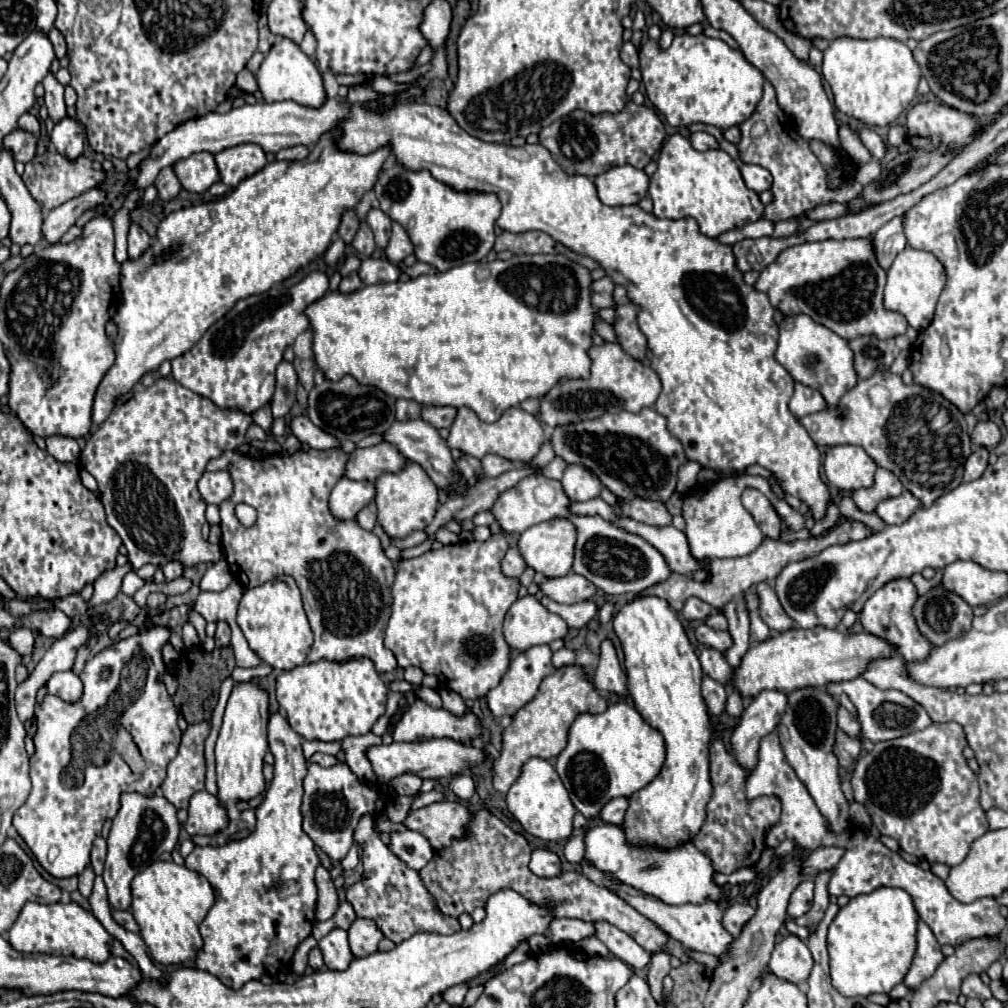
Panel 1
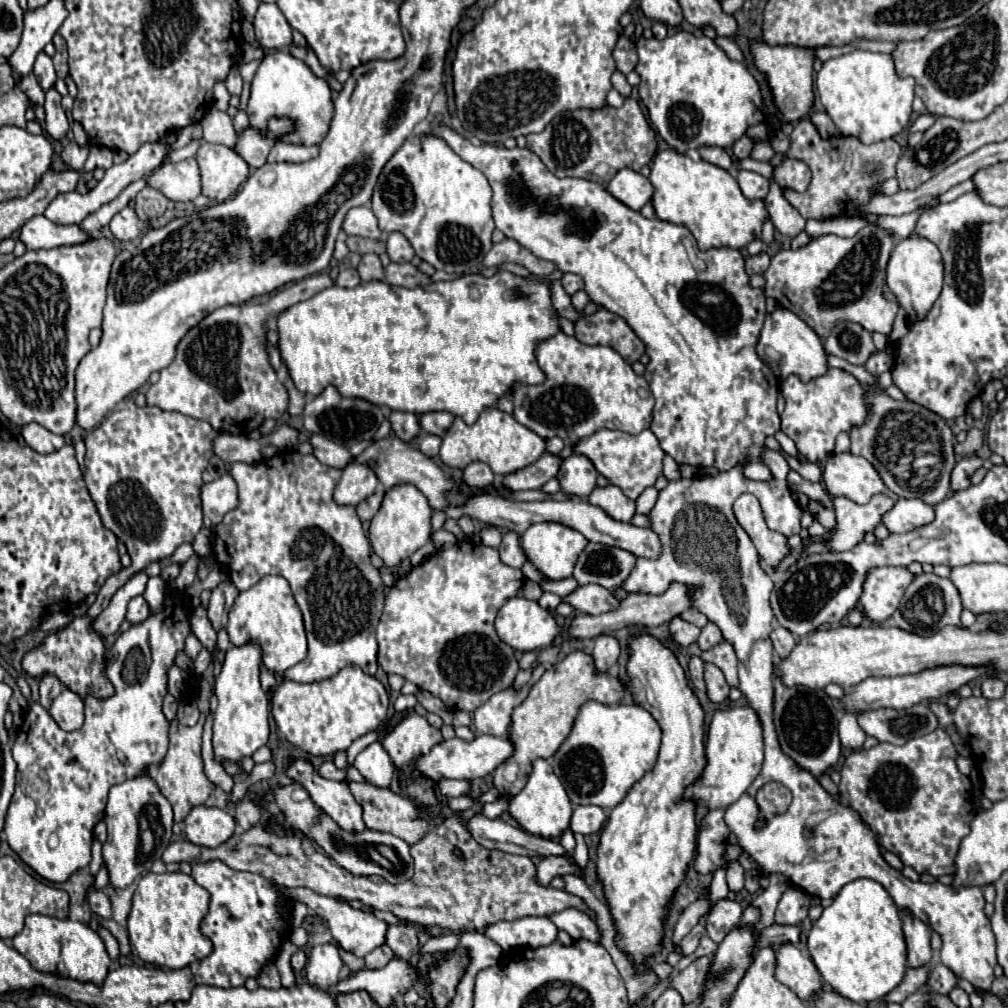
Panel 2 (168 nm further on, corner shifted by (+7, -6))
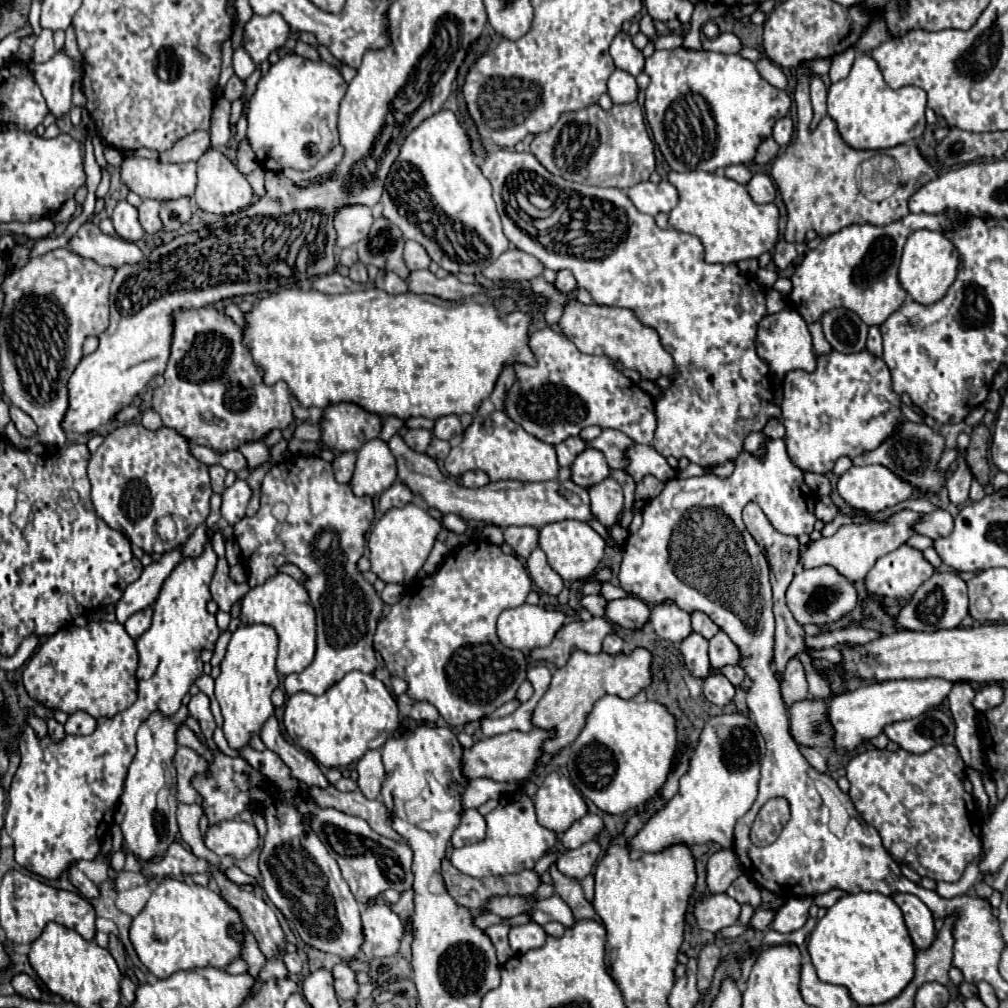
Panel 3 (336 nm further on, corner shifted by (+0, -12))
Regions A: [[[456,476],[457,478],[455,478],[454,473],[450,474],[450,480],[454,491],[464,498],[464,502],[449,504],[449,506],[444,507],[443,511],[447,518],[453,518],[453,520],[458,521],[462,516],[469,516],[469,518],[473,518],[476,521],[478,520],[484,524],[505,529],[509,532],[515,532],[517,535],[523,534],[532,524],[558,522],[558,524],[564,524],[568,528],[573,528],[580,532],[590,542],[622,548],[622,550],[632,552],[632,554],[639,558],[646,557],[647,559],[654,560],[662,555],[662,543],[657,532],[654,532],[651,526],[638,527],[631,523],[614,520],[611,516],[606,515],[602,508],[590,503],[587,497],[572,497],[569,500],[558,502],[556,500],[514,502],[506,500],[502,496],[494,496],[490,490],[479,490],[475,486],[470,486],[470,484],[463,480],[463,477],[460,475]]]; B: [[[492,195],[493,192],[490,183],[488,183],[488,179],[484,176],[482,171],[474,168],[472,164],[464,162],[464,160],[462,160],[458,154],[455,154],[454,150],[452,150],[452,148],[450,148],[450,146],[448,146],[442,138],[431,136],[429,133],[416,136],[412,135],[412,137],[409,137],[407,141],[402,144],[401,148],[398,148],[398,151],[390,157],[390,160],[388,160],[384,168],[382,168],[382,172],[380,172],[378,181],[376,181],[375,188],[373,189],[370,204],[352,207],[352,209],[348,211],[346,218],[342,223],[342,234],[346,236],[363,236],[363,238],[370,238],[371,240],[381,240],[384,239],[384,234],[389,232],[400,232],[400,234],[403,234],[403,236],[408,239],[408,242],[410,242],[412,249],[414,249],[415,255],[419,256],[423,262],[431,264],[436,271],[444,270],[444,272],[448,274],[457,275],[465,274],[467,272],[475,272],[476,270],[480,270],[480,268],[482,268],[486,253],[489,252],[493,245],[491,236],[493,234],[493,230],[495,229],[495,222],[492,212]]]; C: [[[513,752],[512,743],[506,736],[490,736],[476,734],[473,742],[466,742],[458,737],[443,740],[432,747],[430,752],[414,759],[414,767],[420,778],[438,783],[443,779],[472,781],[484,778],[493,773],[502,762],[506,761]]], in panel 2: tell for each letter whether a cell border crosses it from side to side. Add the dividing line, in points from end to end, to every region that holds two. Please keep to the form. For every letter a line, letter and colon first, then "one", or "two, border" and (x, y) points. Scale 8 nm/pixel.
A: one
B: two, border (369, 204), (371, 211), (375, 215), (377, 226), (383, 234)
C: one

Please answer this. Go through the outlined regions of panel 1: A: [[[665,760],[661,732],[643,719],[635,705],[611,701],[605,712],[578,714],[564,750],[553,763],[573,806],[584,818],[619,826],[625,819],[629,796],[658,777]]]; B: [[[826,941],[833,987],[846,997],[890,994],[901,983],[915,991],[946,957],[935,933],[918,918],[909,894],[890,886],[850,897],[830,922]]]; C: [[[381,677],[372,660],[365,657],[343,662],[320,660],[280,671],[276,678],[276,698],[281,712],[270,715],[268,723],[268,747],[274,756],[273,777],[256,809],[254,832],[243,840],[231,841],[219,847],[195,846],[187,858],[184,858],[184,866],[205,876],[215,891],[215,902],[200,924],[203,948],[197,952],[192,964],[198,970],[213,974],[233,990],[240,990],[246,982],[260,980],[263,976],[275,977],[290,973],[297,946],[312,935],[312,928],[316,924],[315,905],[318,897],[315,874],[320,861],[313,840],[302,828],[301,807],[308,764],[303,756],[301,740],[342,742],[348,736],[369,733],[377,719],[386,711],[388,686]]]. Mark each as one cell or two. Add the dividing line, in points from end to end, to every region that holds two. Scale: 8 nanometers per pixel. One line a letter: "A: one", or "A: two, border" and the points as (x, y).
A: two, border (627, 798), (618, 796), (609, 799), (598, 811), (597, 819)
B: two, border (919, 919), (916, 923), (914, 955), (903, 978), (904, 982)
C: two, border (282, 711), (288, 724), (302, 738)

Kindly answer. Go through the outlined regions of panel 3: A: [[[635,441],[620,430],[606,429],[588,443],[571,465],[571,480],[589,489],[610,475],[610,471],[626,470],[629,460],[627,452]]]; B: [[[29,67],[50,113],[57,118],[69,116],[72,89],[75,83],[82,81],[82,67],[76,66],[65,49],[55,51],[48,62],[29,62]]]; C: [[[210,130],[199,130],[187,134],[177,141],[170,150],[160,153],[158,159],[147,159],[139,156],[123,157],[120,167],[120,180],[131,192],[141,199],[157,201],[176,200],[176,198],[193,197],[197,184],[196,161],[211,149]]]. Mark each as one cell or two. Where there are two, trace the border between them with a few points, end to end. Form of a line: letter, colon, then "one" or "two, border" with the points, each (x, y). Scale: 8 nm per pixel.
A: two, border (588, 447), (594, 447), (603, 454), (610, 470)
B: one
C: two, border (158, 159), (165, 162), (195, 161)

